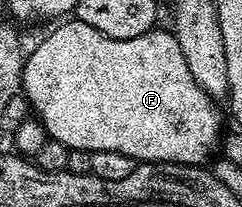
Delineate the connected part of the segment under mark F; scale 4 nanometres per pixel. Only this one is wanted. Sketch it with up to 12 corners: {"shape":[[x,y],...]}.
{"shape":[[77,18],[24,60],[48,139],[209,162],[219,106],[171,30]]}

